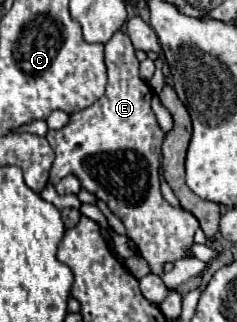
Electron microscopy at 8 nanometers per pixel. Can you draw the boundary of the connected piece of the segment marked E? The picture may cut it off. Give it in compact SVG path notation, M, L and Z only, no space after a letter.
M118 31L104 45L104 61L108 65L106 93L94 105L72 113L68 125L46 135L56 153L50 183L56 185L62 177L76 175L84 189L106 201L110 211L120 217L138 253L150 263L152 273L160 275L164 261L186 257L198 219L184 209L172 207L160 193L158 167L164 133L150 107L152 89L138 75L136 51L126 33Z

